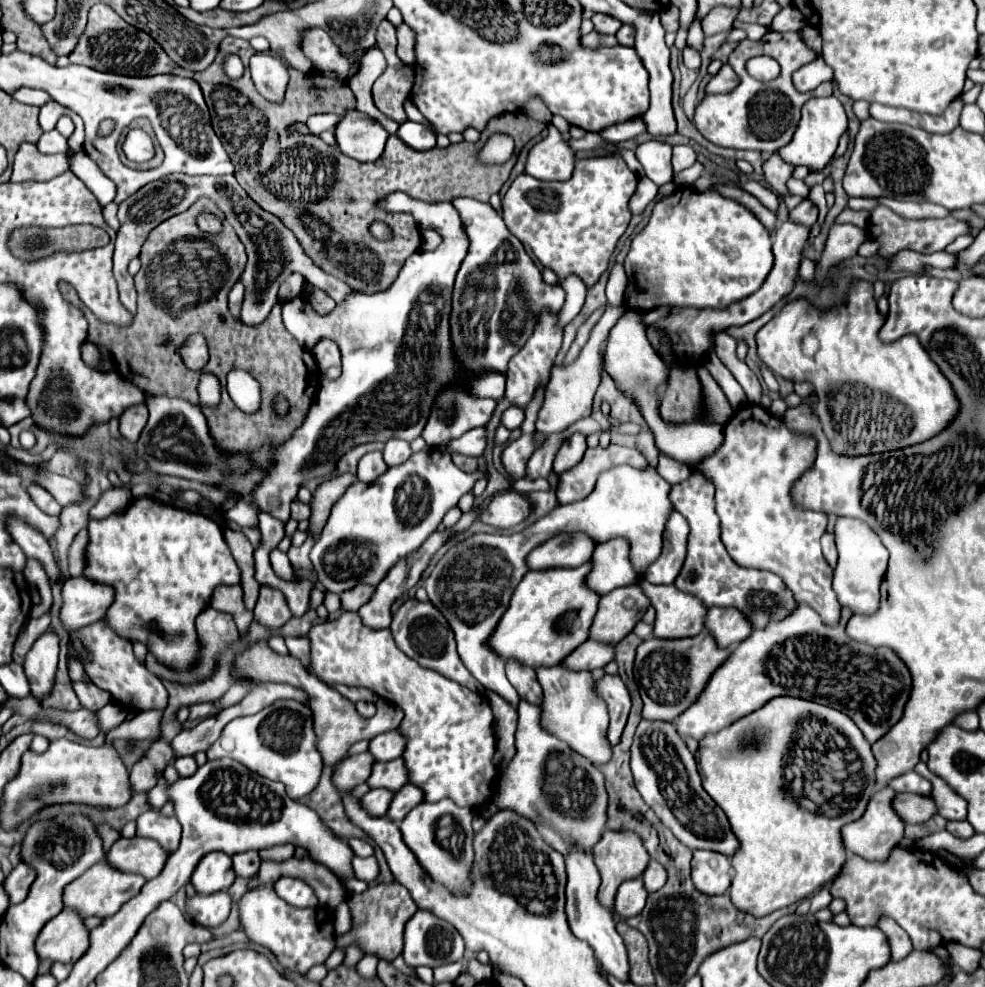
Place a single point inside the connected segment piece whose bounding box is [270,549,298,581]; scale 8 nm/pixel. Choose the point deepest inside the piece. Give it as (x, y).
(280, 562)

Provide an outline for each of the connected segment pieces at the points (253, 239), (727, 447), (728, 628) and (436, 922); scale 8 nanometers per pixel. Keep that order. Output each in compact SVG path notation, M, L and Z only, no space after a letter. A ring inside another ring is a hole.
M174 173L168 179L160 179L160 181L152 181L152 183L144 185L132 197L124 199L118 207L118 219L122 223L118 229L118 241L116 241L116 249L114 249L114 277L118 283L118 291L120 291L120 301L128 309L136 309L134 281L132 281L132 275L128 275L128 271L126 271L130 259L138 257L142 243L146 241L148 233L156 225L160 225L162 221L166 221L168 217L172 217L176 213L186 211L194 201L198 201L198 197L208 197L218 205L218 209L226 215L226 221L234 227L236 235L240 237L240 241L246 247L248 263L240 277L240 281L244 283L244 289L246 289L244 291L244 307L242 307L242 321L246 325L262 323L268 317L272 305L278 301L280 283L292 273L300 273L312 285L320 287L322 291L328 291L328 295L336 303L342 301L344 295L348 295L352 291L344 281L334 279L334 277L326 275L324 271L320 271L308 259L308 255L304 255L304 251L298 245L298 241L294 239L292 231L288 231L278 217L274 217L268 211L264 211L262 207L258 207L248 197L248 193L238 185L234 175L220 175L220 177L216 177L216 175L198 177L196 175L196 177L192 177L192 175L184 175L184 173Z
M742 405L736 409L732 419L724 425L724 443L716 455L706 457L696 469L708 475L716 485L716 513L722 527L722 543L730 557L742 567L768 569L784 579L788 589L794 591L796 599L808 603L820 613L824 625L836 625L840 621L842 607L832 591L832 567L826 567L826 559L820 551L820 537L826 531L826 513L798 509L790 497L790 485L796 475L802 475L814 461L816 441L808 437L796 437L788 431L782 419L774 417L760 405Z
M732 607L708 609L704 625L710 631L710 635L716 639L716 645L724 649L736 647L740 641L744 641L752 633L748 619Z
M418 909L408 919L408 923L404 927L404 951L402 951L402 957L408 967L416 969L420 965L426 965L426 967L434 969L444 963L460 961L462 955L464 955L464 941L460 937L460 933L450 923L446 923L444 919L436 917L430 911L424 911L424 909Z

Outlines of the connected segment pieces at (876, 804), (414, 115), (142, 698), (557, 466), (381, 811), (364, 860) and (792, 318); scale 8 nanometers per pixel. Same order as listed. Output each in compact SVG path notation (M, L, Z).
M892 789L878 791L868 801L868 807L866 807L864 815L860 819L856 819L856 821L852 821L852 823L848 823L848 825L842 827L844 847L846 847L848 853L860 855L862 859L868 859L868 861L884 861L884 859L888 859L888 855L892 853L892 849L900 845L900 841L904 839L904 821L900 821L900 817L892 809L894 795L896 793Z
M406 99L406 101L404 101L404 109L406 109L410 121L418 121L418 123L422 123L422 125L426 125L426 127L432 127L430 121L426 121L426 117L420 113L420 109L412 103L412 99Z
M96 621L88 627L82 627L78 631L72 631L70 635L76 635L88 649L88 659L84 659L86 675L92 683L96 683L100 689L106 689L112 693L112 699L130 709L130 711L144 711L144 709L164 709L168 701L168 693L158 677L154 677L132 653L132 643L118 637L106 621Z
M574 433L568 439L564 439L553 462L554 472L562 473L562 471L574 467L582 459L584 451L586 451L586 437L582 433Z
M370 789L364 797L360 797L360 805L372 817L384 817L388 811L388 805L392 801L392 795L394 793L388 789Z
M354 857L352 859L352 867L354 867L354 873L358 879L364 879L364 881L376 881L376 877L380 875L380 867L378 867L378 861L376 857Z
M852 279L850 285L848 285L848 297L846 297L846 303L842 305L834 305L832 309L826 309L826 311L820 311L816 305L812 305L808 299L796 299L796 301L790 301L786 307L782 307L774 319L770 319L758 333L756 333L756 343L758 343L758 357L760 361L774 373L774 375L780 375L792 383L810 383L814 387L812 391L812 397L816 397L814 403L810 403L810 409L812 413L820 419L822 423L822 429L830 441L830 447L834 453L838 455L848 455L848 457L856 457L856 455L870 455L870 453L886 453L886 451L894 451L894 449L904 449L904 447L910 447L910 445L916 445L916 443L922 443L924 439L930 439L934 435L938 435L950 421L952 417L956 415L956 397L954 397L954 391L948 383L948 379L938 371L936 363L928 357L928 353L922 349L920 341L916 339L916 335L904 335L904 339L896 339L892 343L884 343L880 337L878 337L878 331L880 327L884 325L884 315L878 311L876 307L876 299L874 299L874 287L870 281L862 281L862 279Z

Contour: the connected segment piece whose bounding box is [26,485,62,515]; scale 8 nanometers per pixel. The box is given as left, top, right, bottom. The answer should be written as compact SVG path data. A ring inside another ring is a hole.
M28 485L26 491L30 493L32 501L34 501L44 513L50 513L50 515L58 515L58 513L60 513L62 507L54 501L54 497L52 497L48 491L44 491L40 485Z

